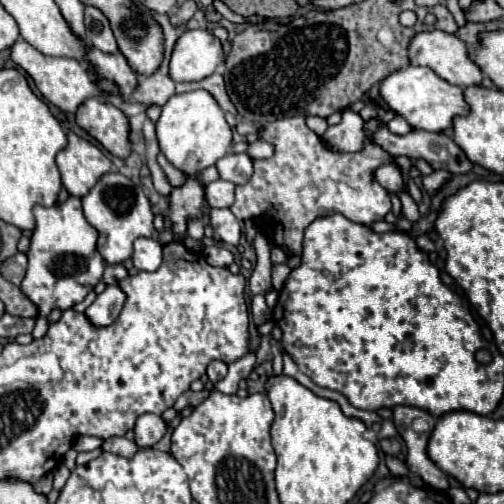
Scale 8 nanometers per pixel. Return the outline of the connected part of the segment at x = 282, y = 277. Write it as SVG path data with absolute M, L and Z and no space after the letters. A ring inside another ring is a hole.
M284 263L272 265L272 287L274 287L276 291L282 289L282 285L284 285L284 281L286 281L288 273L290 273L290 267L288 267L288 265L284 265Z

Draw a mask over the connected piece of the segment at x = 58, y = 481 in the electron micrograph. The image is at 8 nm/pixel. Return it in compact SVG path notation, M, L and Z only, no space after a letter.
M63 464L55 469L56 470L53 472L54 473L53 489L59 492L64 487L66 481L68 480L70 476L70 471Z

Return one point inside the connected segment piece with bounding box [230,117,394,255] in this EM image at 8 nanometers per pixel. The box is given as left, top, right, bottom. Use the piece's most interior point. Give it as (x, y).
(303, 179)

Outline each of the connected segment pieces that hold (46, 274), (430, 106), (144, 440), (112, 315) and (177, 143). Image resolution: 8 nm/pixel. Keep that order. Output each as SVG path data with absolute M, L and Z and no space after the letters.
M78 197L56 201L52 207L34 207L36 227L30 237L28 271L20 285L22 293L38 307L40 317L48 317L52 309L66 311L80 303L102 279L106 263L98 255L98 231L84 219Z
M404 67L392 75L388 75L380 85L380 97L386 101L390 109L402 115L412 127L424 131L444 131L452 127L454 117L468 115L470 107L464 99L464 89L452 83L446 83L438 77L430 67Z
M142 415L138 421L136 421L136 427L134 427L134 441L138 447L152 447L156 445L162 435L166 433L166 423L160 415Z
M110 285L86 309L86 315L94 325L110 325L116 321L124 303L126 303L126 293L118 285Z
M198 89L168 99L156 123L156 137L160 143L160 151L166 155L166 159L176 169L194 175L214 165L228 153L232 145L232 127L228 125L218 101L208 91Z

